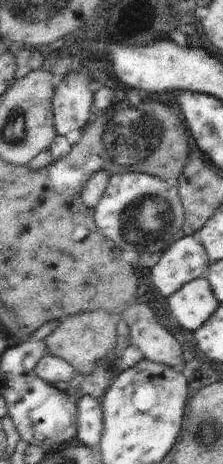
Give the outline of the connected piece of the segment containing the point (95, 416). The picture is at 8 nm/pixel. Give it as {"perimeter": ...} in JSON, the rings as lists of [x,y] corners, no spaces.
{"perimeter":[[[81,396],[76,402],[76,407],[77,442],[89,448],[98,445],[104,429],[102,400],[92,396]]]}

